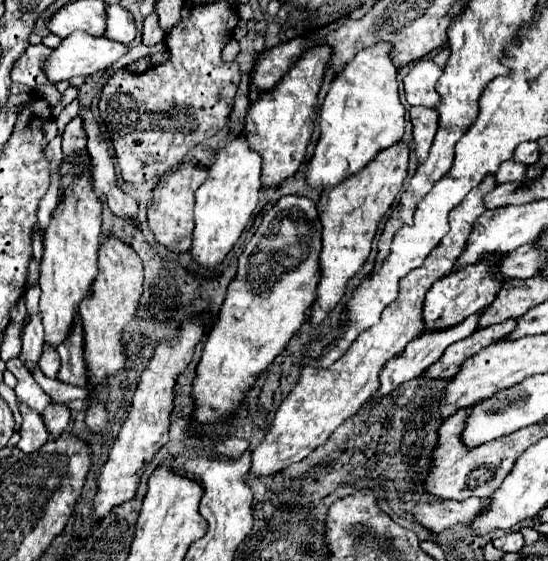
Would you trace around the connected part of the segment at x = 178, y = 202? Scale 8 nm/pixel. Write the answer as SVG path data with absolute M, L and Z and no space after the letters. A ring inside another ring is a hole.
M184 161L176 171L162 175L158 185L152 189L152 203L148 207L148 225L156 235L156 241L172 251L188 251L192 247L192 229L194 229L194 191L204 183L206 169L196 161Z

